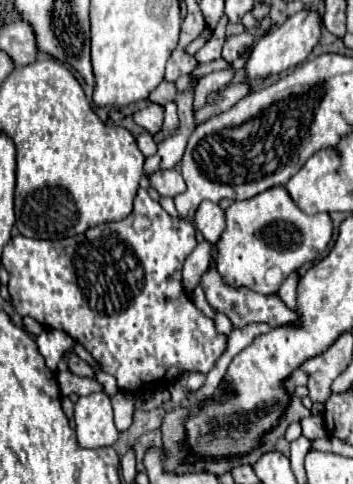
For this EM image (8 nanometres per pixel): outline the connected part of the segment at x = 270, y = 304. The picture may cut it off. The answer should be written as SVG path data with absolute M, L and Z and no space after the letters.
M212 244L212 260L210 260L210 268L206 270L206 274L202 276L200 286L204 288L204 294L208 298L208 304L220 312L226 314L232 322L234 328L244 328L248 324L254 322L266 322L270 328L278 328L278 326L296 326L298 324L298 316L294 310L290 310L280 296L272 294L272 296L264 296L258 292L252 292L250 288L232 288L228 284L224 284L224 278L220 276L220 272L216 272L216 244Z

